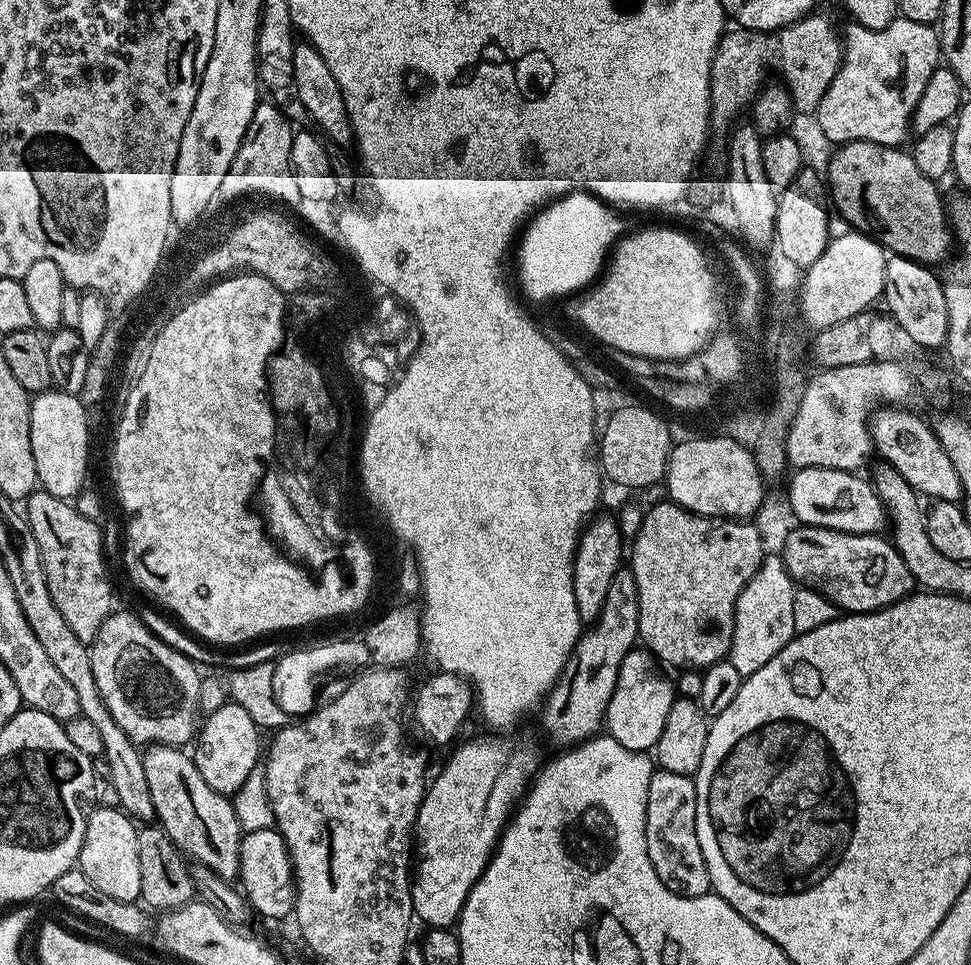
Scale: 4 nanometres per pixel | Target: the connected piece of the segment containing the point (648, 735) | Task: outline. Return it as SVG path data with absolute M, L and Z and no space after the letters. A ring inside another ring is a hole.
M643 646L631 648L626 658L622 658L618 682L608 703L604 724L612 741L622 742L626 750L647 753L655 749L658 738L662 738L662 726L666 726L670 706L678 698L673 681L668 681L668 676L663 671L667 672L660 661Z

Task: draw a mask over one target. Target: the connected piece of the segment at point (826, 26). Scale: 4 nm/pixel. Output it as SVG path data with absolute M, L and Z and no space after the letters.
M820 15L806 16L797 24L789 24L788 27L775 32L750 32L741 27L725 31L724 35L720 37L720 45L716 47L716 53L712 59L710 124L713 129L726 127L744 107L747 109L753 103L766 84L764 75L767 74L768 68L773 68L781 76L779 79L787 88L797 113L812 112L816 107L819 109L823 105L826 90L830 90L840 69L840 64L844 61L844 46L841 29L839 27L836 29L836 24L830 17Z

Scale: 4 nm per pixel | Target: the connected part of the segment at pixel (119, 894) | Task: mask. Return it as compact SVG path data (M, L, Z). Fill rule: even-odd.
M93 807L86 815L86 834L82 842L82 850L78 867L81 872L102 890L102 894L110 894L115 900L140 900L142 890L142 874L138 867L138 831L133 817L119 807Z

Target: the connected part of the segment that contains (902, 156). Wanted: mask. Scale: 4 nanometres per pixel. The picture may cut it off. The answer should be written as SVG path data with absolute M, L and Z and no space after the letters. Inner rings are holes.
M861 140L839 145L835 151L826 171L826 184L834 208L836 203L837 210L852 223L849 225L855 231L875 238L889 253L916 260L919 264L936 266L940 259L943 261L949 255L950 221L946 215L945 201L940 201L940 192L936 189L939 188L937 181L920 173L918 166L914 166L914 158L907 151Z

